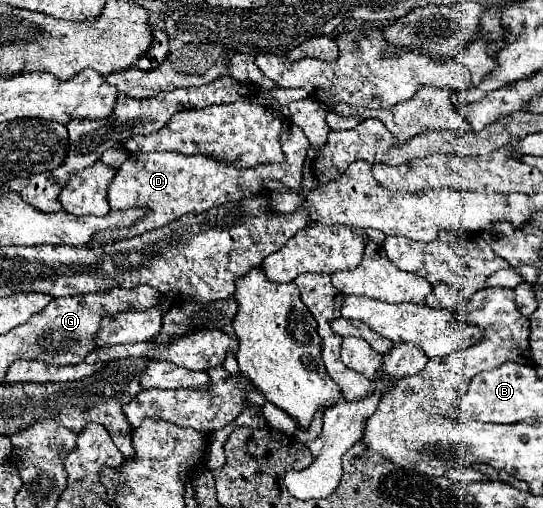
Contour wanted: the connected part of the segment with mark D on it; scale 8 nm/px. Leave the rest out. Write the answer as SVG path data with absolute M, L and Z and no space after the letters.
M283 118L283 130L281 130L281 148L285 154L285 160L279 164L261 164L249 170L239 170L237 166L229 166L227 162L217 162L203 154L179 154L179 152L153 152L153 154L129 154L127 162L117 170L113 182L109 184L109 204L113 210L123 208L137 208L145 206L147 216L141 218L141 222L135 222L129 228L123 230L105 230L93 238L93 244L101 242L113 242L121 238L133 238L139 234L145 234L153 228L161 228L183 214L189 212L205 212L209 208L215 208L225 202L241 200L247 190L249 194L259 194L263 190L263 180L277 180L283 186L287 186L293 192L301 192L301 180L303 180L303 162L307 158L309 140L305 138L303 130L297 128L297 124Z

